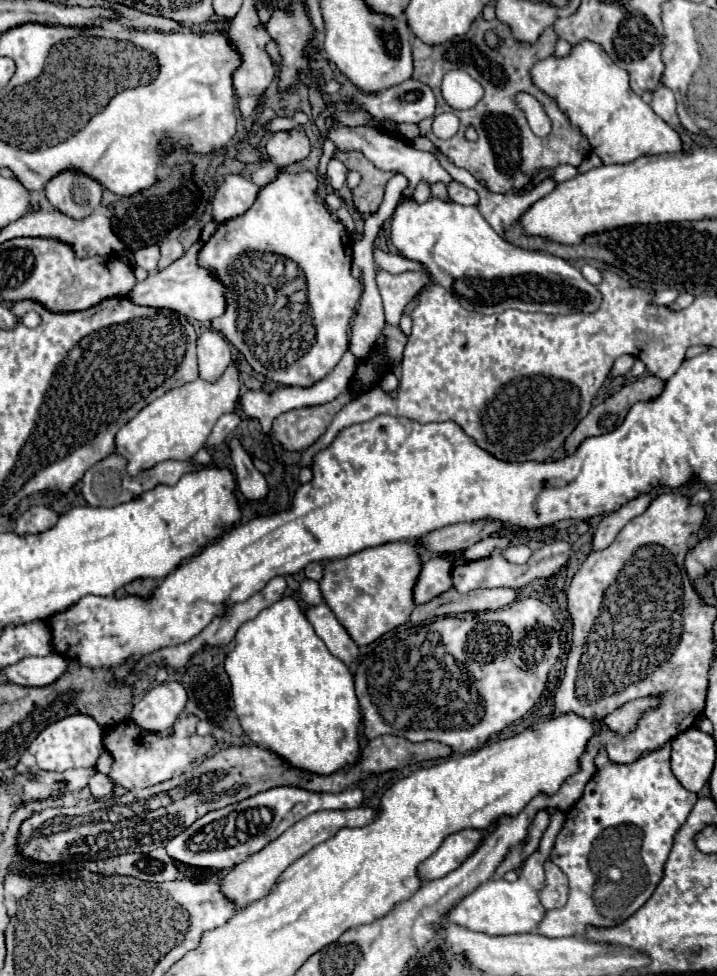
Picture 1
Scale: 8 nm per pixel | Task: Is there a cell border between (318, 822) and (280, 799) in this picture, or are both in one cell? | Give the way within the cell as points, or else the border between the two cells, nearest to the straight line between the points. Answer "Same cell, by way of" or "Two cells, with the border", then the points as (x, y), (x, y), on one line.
Two cells, with the border (260, 851), (268, 846), (270, 842), (274, 842), (276, 838), (279, 838), (296, 822), (303, 820), (314, 812), (322, 810), (347, 810), (362, 805)

